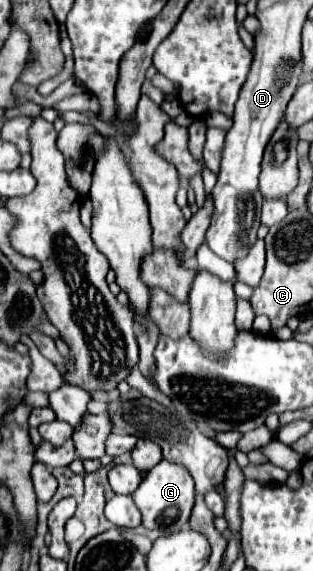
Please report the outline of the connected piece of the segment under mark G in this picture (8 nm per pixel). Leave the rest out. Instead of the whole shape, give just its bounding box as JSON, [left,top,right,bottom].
[132,460,196,534]

